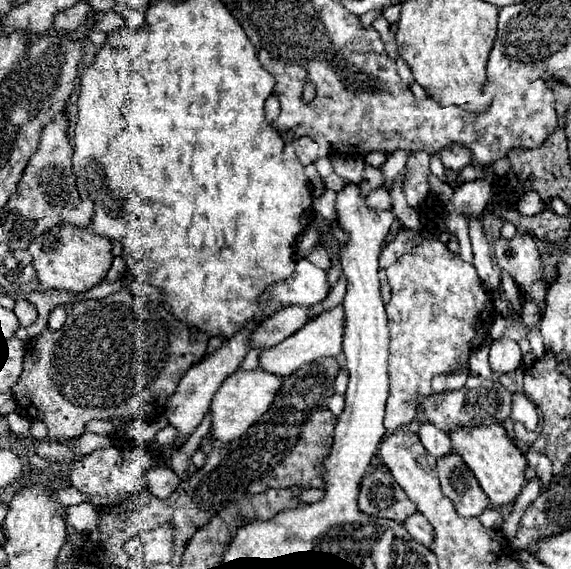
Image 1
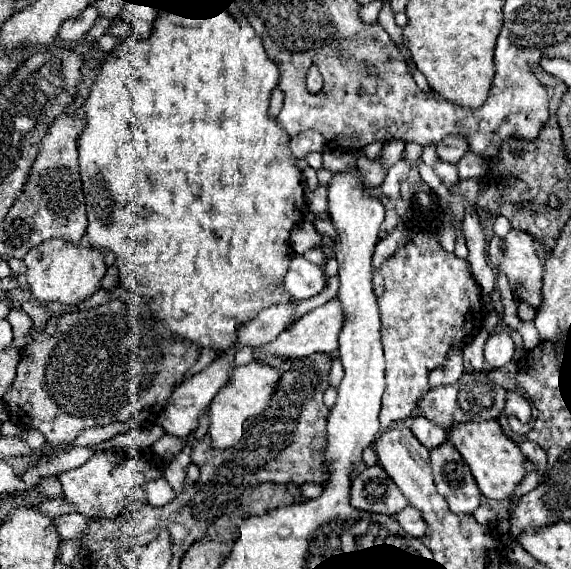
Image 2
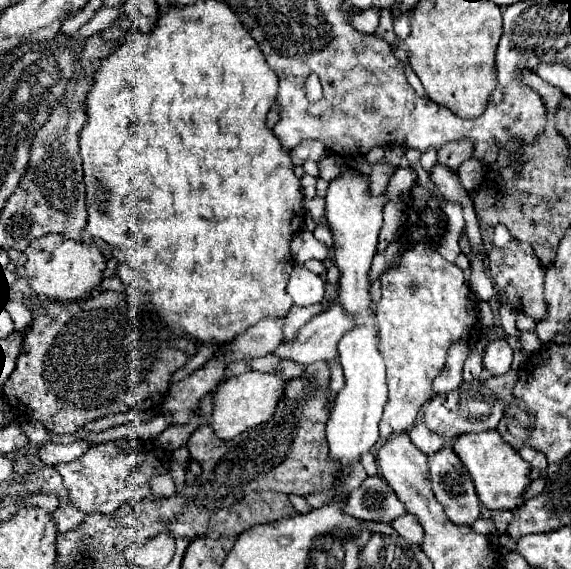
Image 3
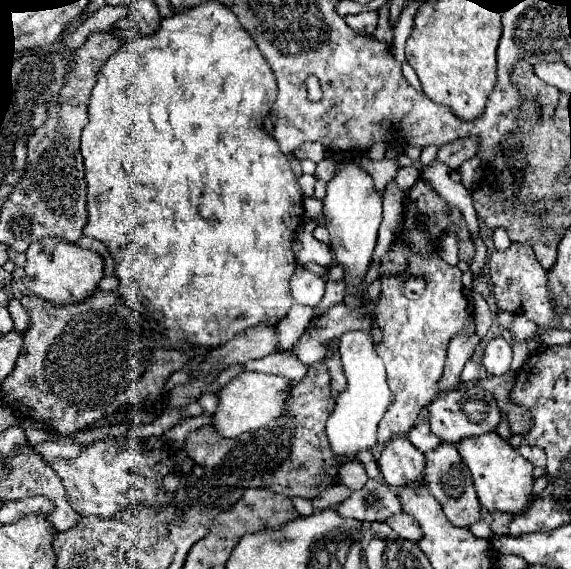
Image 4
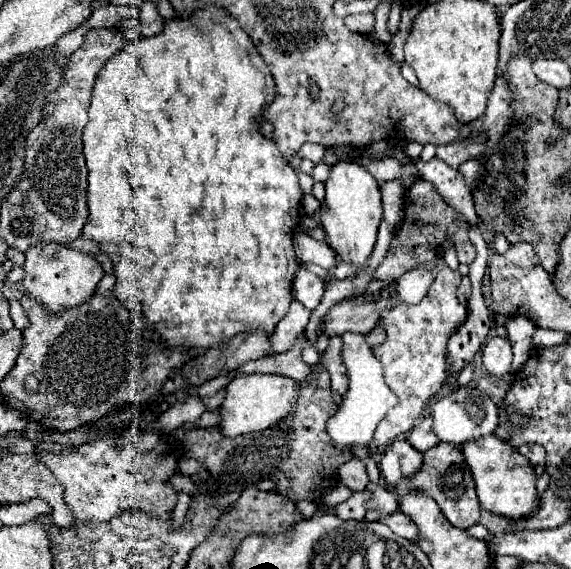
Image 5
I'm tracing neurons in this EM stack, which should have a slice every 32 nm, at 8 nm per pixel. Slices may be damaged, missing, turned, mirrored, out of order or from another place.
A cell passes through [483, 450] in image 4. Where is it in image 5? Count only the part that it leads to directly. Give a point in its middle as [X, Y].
[505, 482]

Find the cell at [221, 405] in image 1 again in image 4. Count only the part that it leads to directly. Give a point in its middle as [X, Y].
[249, 401]

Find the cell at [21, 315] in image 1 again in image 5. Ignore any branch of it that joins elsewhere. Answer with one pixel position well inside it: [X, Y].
[20, 321]

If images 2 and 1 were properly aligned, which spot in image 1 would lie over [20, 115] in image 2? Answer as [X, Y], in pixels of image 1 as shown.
[14, 109]

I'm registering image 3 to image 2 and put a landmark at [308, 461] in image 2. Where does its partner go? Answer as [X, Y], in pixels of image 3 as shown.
[308, 469]

